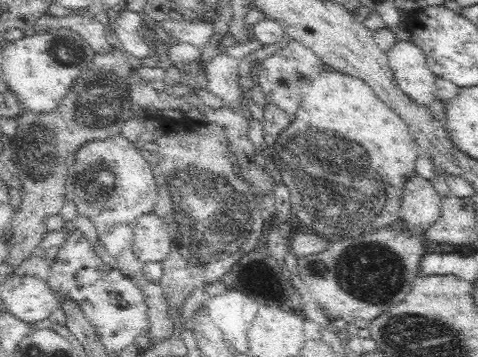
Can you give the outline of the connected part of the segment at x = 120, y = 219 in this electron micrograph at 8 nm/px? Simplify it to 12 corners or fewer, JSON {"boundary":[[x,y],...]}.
{"boundary":[[121,135],[86,142],[66,199],[93,222],[117,268],[143,289],[150,339],[174,324],[132,249],[153,211],[147,161]]}

